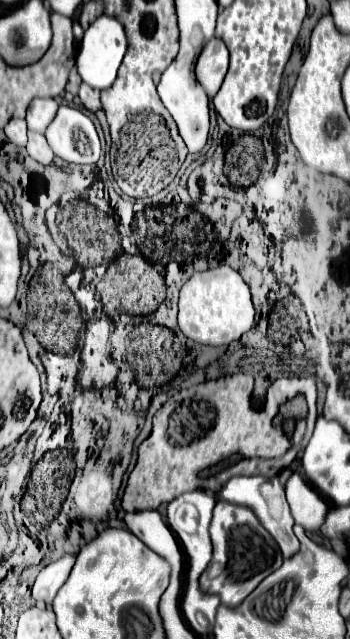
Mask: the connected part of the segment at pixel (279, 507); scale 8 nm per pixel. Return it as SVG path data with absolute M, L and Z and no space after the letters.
M258 475L256 477L232 477L220 491L218 491L218 501L228 501L228 503L236 503L236 505L246 505L250 507L264 529L276 539L278 547L282 549L282 555L284 559L290 559L292 555L298 553L300 549L300 543L292 531L294 527L294 519L290 515L290 507L288 507L288 501L286 501L286 495L284 495L284 487L282 483L278 481L278 477L272 477L272 479L266 479L266 477L260 477L260 487L258 487Z

